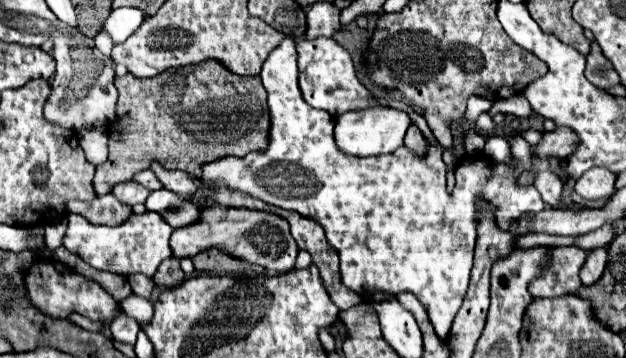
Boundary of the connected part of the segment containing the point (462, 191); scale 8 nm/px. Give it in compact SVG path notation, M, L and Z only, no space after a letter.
M286 36L282 44L270 52L268 60L262 66L260 78L268 92L270 108L270 142L266 152L250 152L246 158L228 156L224 160L204 164L202 180L206 180L210 186L202 186L194 196L186 196L186 200L198 202L204 194L218 190L220 186L228 186L230 190L252 194L254 198L260 198L282 210L294 210L306 218L316 220L326 230L330 246L340 256L340 274L344 286L358 292L364 300L372 296L374 288L380 288L388 294L398 294L404 290L412 292L426 306L436 334L444 338L450 332L452 320L462 306L468 290L476 228L482 214L480 202L492 206L494 220L500 230L508 230L512 222L516 222L522 214L540 212L544 208L544 202L536 188L518 186L520 174L524 170L530 170L532 166L534 148L518 134L514 138L508 138L512 152L512 160L508 162L508 166L514 170L510 174L496 174L494 164L488 158L468 154L466 162L456 168L456 192L450 194L446 190L442 146L428 142L428 156L416 156L406 146L384 156L368 158L356 158L340 152L334 144L334 118L328 112L316 110L306 104L300 94L296 50L292 38Z

